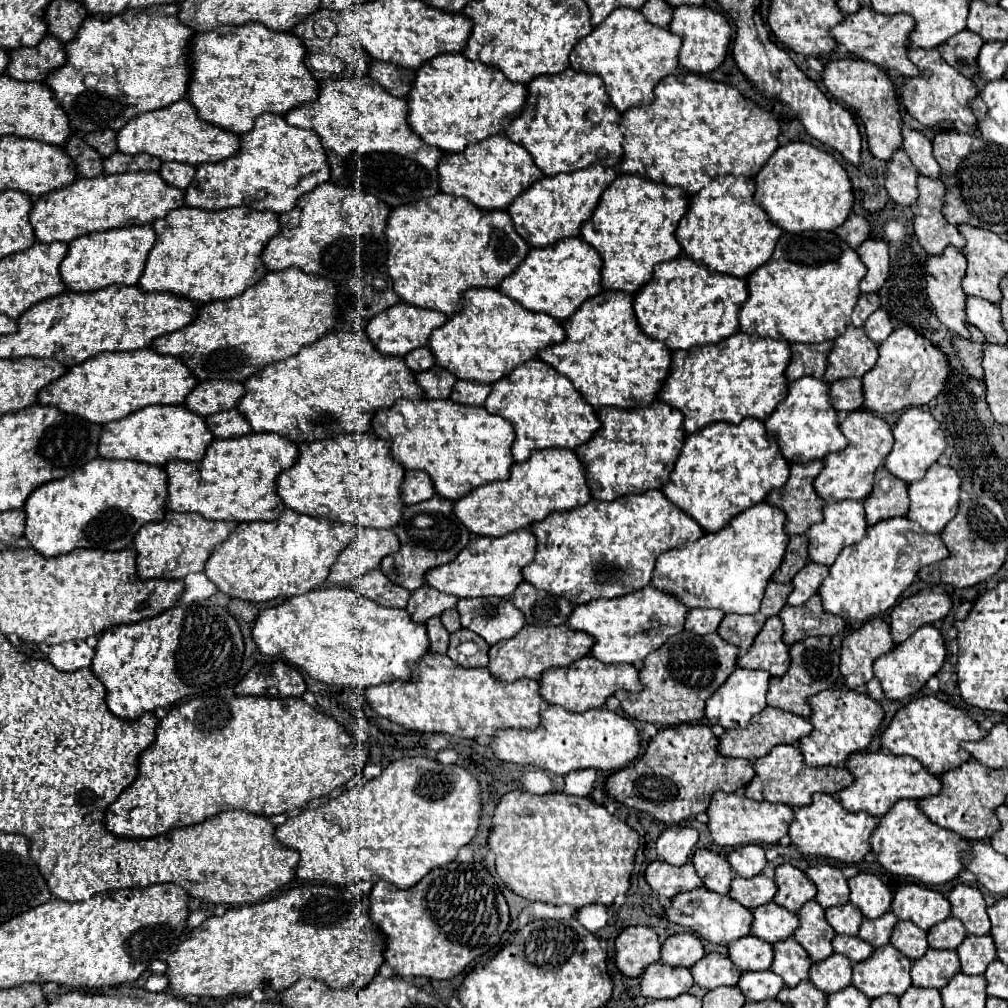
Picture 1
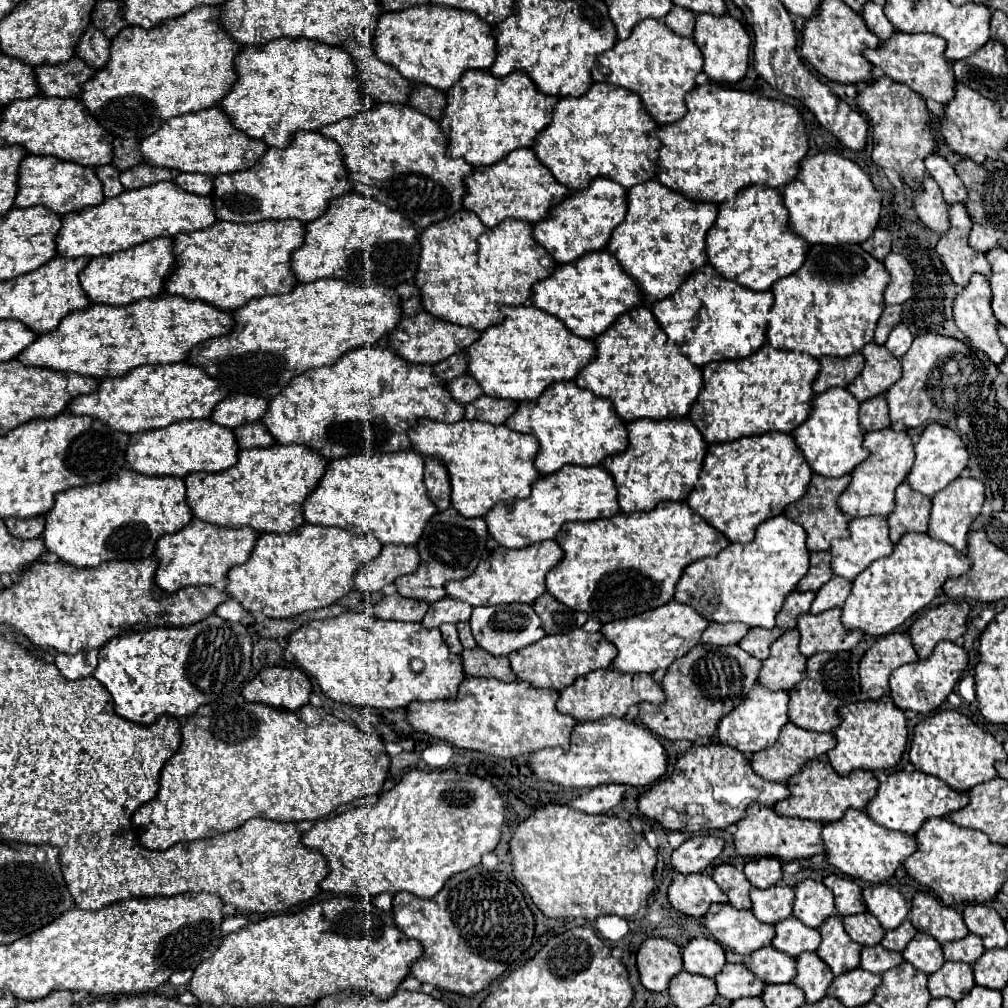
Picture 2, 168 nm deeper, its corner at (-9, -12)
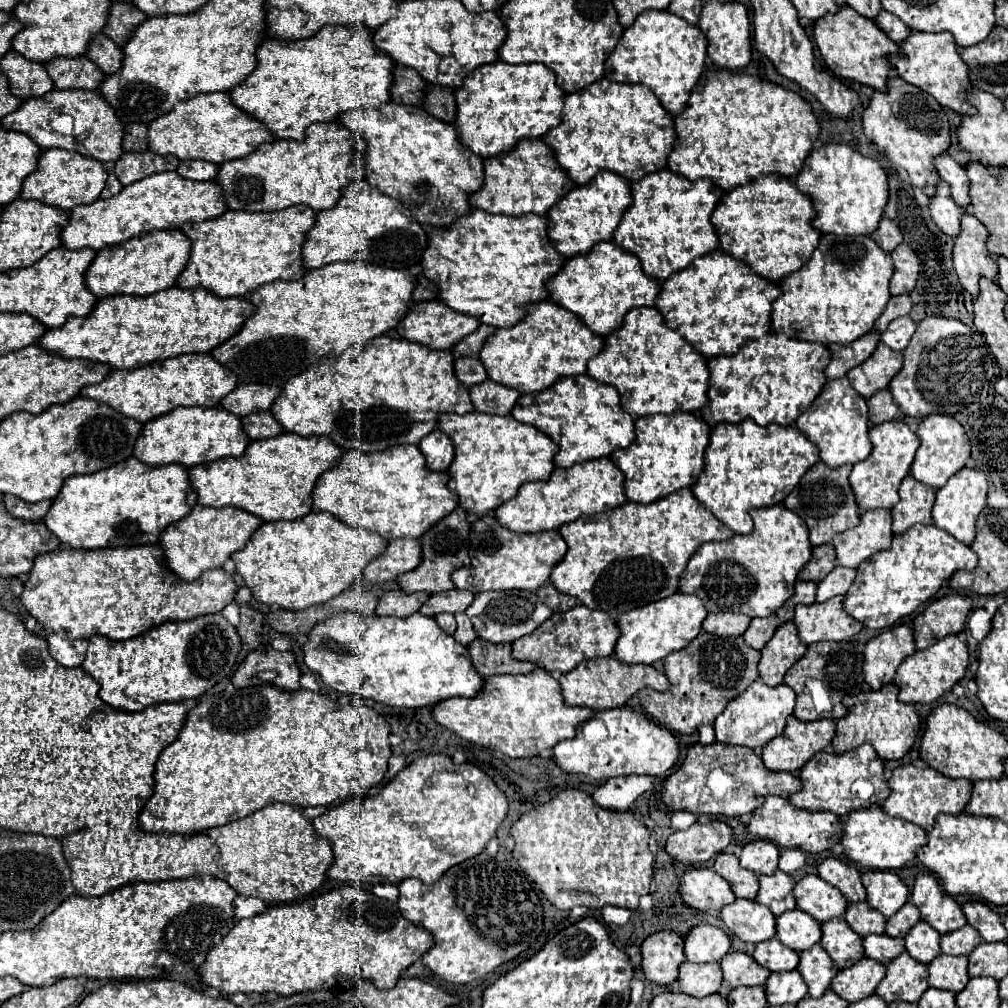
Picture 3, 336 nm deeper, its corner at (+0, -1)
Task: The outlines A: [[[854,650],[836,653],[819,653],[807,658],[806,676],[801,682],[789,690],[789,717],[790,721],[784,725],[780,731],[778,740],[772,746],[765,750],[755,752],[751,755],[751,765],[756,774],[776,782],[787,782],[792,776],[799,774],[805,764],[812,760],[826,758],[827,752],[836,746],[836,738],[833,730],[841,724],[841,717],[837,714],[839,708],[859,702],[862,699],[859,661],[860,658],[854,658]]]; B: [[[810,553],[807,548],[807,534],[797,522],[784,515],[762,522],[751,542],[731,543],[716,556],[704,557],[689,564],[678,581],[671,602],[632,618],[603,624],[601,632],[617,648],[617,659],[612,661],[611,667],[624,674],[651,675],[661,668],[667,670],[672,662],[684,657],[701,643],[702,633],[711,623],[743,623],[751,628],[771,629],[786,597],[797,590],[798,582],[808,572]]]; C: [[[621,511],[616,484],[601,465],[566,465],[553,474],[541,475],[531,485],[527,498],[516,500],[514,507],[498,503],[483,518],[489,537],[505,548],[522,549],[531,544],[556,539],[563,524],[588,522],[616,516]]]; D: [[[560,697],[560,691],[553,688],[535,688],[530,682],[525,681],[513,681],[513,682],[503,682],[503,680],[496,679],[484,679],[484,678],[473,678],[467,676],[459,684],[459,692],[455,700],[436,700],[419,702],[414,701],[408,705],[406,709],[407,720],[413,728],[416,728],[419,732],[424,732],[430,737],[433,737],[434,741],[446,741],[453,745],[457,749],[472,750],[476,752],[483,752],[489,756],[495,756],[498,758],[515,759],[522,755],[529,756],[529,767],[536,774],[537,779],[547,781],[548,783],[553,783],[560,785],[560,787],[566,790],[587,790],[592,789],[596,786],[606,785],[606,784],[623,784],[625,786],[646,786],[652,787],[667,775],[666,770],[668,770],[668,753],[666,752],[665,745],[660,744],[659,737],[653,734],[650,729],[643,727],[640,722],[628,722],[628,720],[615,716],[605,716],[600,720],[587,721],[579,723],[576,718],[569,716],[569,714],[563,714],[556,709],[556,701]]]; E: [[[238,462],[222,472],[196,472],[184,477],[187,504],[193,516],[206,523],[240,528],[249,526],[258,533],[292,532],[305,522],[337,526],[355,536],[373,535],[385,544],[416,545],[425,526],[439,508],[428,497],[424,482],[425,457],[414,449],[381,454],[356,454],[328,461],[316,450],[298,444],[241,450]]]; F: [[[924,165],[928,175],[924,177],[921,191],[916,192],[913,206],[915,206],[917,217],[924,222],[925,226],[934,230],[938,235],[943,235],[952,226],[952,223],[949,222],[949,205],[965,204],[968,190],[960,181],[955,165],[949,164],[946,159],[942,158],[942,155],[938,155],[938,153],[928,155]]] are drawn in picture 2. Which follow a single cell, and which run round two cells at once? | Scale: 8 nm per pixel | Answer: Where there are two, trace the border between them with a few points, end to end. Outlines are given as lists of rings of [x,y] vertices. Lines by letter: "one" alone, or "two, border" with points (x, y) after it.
A: two, border (789, 721), (805, 729), (832, 732)
B: two, border (673, 599), (687, 603), (710, 623)
C: one
D: two, border (578, 722), (571, 731), (567, 749), (565, 750), (559, 746), (544, 747), (528, 755)
E: two, border (329, 461), (319, 482), (302, 504), (305, 521)
F: two, border (928, 175), (937, 183), (943, 200), (948, 205)

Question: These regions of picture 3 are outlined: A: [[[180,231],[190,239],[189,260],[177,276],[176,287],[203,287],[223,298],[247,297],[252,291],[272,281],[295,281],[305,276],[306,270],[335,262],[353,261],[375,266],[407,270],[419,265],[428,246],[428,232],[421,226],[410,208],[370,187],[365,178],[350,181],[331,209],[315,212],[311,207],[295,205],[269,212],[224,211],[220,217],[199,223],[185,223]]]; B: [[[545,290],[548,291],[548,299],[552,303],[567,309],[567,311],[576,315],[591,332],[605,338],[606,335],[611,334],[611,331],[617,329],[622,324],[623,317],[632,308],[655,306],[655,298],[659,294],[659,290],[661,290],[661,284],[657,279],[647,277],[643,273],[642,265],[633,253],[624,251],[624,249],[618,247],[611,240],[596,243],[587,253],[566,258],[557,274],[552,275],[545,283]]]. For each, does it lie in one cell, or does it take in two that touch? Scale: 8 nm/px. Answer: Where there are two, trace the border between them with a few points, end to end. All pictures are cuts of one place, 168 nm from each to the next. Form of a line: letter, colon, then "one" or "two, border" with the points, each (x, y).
A: two, border (316, 212), (300, 248), (302, 263), (306, 269)
B: one

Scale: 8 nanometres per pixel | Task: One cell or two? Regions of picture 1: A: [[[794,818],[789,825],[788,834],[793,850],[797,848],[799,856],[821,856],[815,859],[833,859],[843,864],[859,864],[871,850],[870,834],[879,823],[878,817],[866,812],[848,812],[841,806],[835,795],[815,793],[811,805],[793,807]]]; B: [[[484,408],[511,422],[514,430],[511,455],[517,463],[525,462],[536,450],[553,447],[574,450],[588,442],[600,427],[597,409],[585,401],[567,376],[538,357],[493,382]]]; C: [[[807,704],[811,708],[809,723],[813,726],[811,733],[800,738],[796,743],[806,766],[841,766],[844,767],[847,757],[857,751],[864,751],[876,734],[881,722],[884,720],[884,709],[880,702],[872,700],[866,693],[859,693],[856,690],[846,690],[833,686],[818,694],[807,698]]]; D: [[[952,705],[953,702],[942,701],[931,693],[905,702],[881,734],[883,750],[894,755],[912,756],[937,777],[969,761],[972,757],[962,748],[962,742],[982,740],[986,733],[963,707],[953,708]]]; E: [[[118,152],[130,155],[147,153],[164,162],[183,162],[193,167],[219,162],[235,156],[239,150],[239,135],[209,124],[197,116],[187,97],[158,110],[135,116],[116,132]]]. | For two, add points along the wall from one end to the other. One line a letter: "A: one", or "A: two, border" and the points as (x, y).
A: one
B: one
C: one
D: one
E: one

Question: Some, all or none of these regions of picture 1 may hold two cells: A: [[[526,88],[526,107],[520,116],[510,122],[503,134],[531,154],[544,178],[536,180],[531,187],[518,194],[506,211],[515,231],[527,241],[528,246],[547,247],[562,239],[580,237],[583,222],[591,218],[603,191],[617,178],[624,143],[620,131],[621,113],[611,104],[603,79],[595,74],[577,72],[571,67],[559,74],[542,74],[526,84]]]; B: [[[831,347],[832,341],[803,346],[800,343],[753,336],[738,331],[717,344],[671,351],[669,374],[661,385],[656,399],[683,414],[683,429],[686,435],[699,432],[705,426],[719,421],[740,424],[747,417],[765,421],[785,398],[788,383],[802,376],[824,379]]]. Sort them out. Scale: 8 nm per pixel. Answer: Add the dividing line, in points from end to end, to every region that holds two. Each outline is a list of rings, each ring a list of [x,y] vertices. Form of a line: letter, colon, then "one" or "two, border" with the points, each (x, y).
A: two, border (616, 168), (614, 166), (593, 163), (573, 171), (544, 176)
B: two, border (790, 343), (789, 361), (784, 369), (784, 378), (788, 382)

